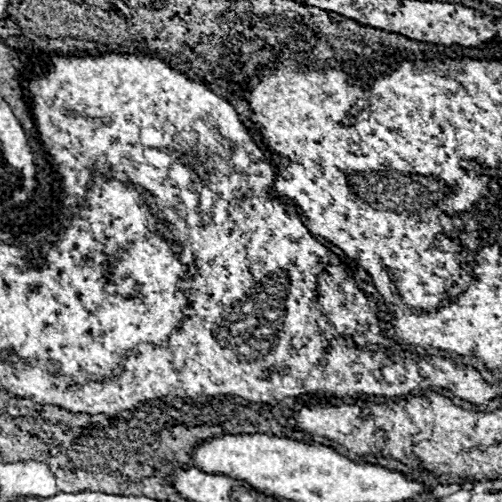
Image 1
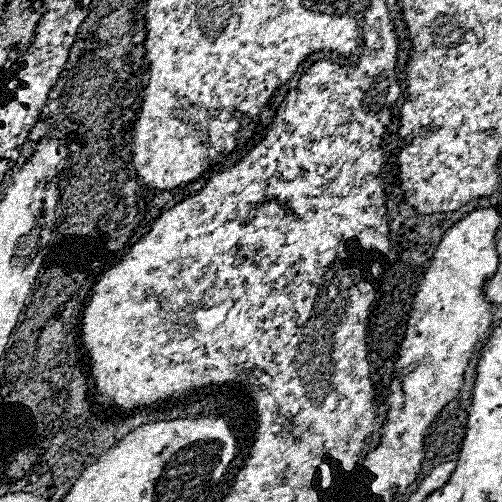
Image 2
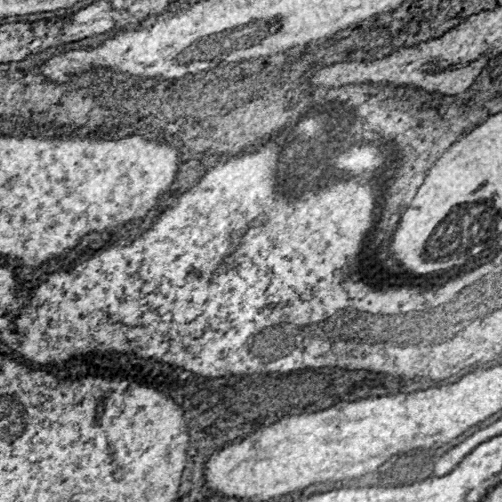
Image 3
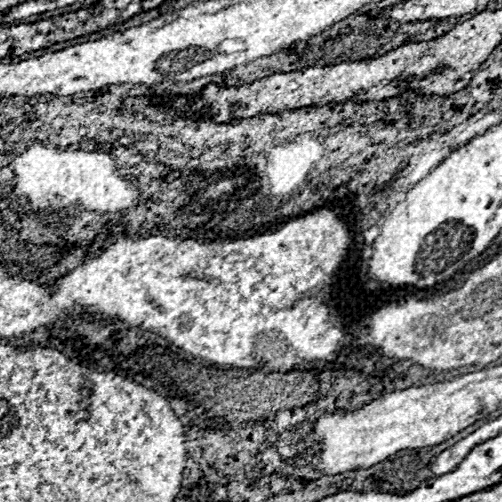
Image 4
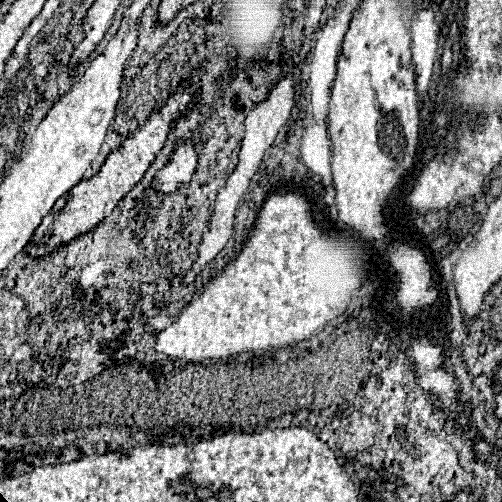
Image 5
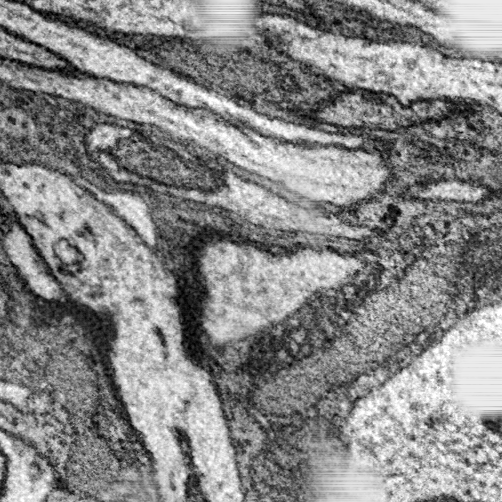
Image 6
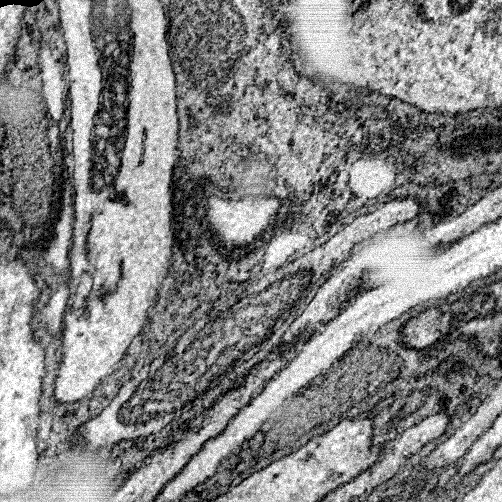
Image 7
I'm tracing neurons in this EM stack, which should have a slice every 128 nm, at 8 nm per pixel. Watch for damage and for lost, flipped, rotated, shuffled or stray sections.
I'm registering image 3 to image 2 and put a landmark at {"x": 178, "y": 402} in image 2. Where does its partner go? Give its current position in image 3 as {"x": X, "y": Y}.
{"x": 408, "y": 195}

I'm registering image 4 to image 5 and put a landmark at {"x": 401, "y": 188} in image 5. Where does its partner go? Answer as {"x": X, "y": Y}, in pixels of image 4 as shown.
{"x": 405, "y": 305}

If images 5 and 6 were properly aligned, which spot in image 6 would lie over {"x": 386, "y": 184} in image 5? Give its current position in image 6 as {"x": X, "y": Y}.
{"x": 105, "y": 292}

